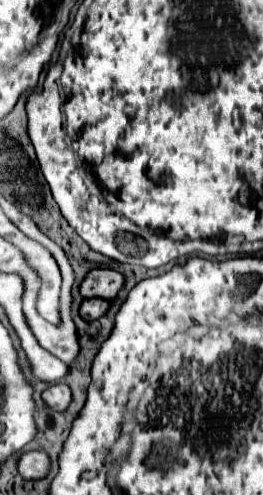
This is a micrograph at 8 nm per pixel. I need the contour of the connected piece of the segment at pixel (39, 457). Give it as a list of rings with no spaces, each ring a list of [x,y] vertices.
[[[27,451],[17,461],[17,471],[25,479],[45,477],[49,471],[49,457],[45,451]]]

